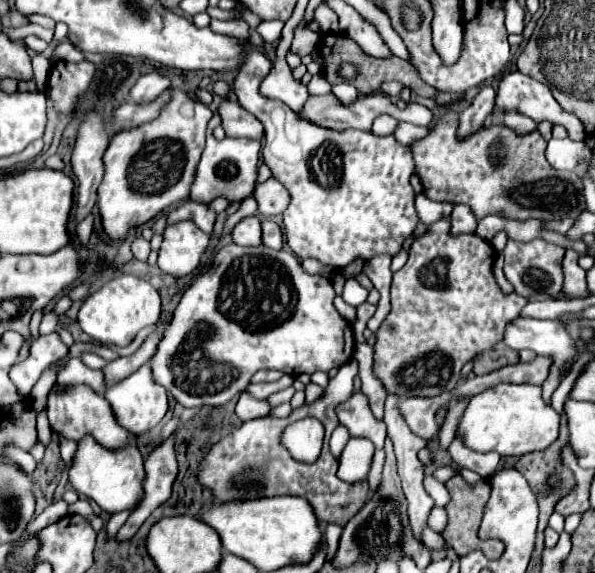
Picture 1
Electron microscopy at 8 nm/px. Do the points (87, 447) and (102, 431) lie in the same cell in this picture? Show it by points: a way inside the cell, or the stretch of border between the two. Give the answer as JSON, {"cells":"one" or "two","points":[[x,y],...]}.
{"cells":"two","points":[[76,442],[88,434],[91,434],[101,445],[107,447],[107,449],[118,449],[122,446],[125,446],[126,444],[136,442]]}

